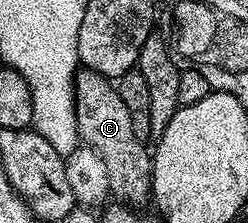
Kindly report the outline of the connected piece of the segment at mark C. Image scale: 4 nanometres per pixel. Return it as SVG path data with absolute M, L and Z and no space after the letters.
M79 69L74 75L74 112L79 140L91 147L108 169L108 185L113 198L130 205L147 202L152 191L152 155L147 144L132 129L132 113L124 105L117 86L100 73Z

